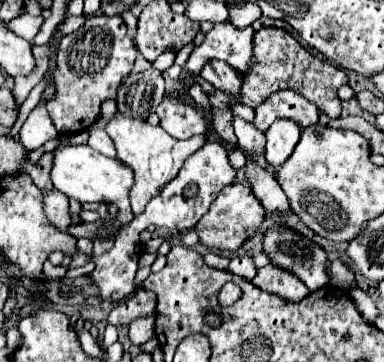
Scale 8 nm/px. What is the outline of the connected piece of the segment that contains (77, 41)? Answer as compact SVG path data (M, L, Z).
M88 16L88 22L62 38L56 56L56 88L58 94L48 104L48 114L60 136L72 136L90 128L106 98L116 98L116 90L126 74L130 74L136 60L136 46L128 36L126 24L120 16Z

